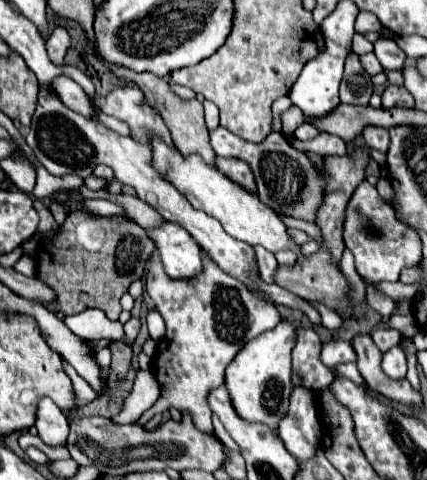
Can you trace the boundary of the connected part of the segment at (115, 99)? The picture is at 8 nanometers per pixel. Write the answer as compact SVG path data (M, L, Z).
M137 86L129 88L117 88L109 92L103 102L99 104L99 110L103 114L115 116L123 122L127 122L133 130L133 138L139 138L141 142L149 144L149 138L157 136L173 146L171 134L167 134L167 126L159 112L145 102L143 92Z

